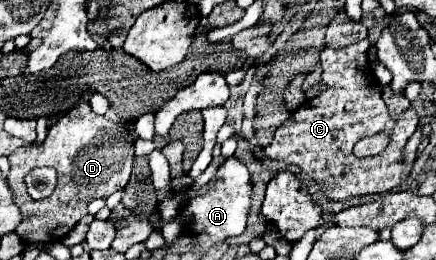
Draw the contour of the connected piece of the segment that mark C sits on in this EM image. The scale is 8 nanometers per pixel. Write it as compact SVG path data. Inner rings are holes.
M365 38L341 49L325 48L320 53L323 83L327 89L313 99L307 99L281 127L277 127L273 141L263 147L263 155L275 161L285 161L301 169L305 177L315 179L321 191L331 201L349 201L353 197L387 193L401 185L409 171L401 165L401 149L419 125L415 107L405 109L393 117L381 99L381 87L374 83L362 66L370 66L367 49L371 42ZM387 133L389 145L379 155L357 159L353 145L367 135Z

